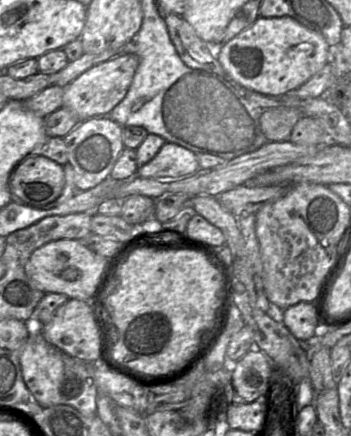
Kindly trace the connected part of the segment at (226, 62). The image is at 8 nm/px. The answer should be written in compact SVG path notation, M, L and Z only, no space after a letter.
M289 16L259 17L249 28L222 43L218 60L226 74L246 89L280 96L294 91L331 59L332 48L318 32Z

